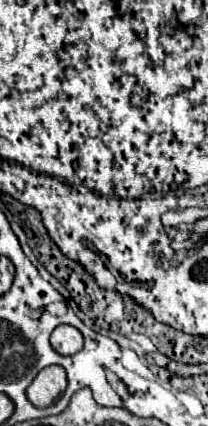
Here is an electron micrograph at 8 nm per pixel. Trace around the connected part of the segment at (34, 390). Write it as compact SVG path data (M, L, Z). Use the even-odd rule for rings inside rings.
M62 366L44 368L28 386L26 396L36 408L52 406L66 390L66 372Z

